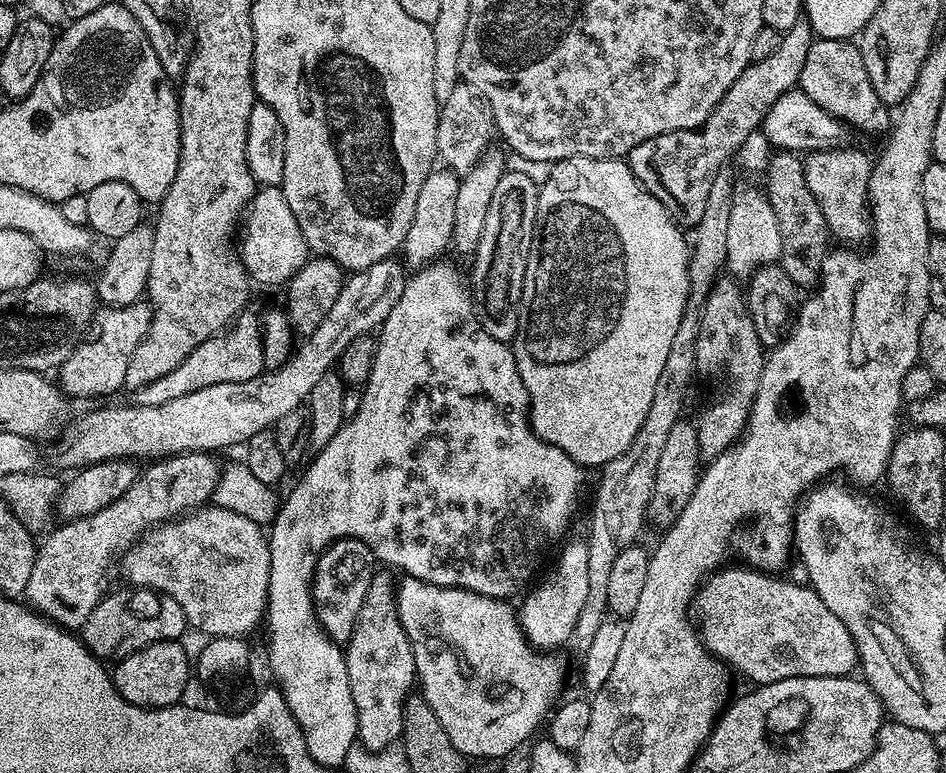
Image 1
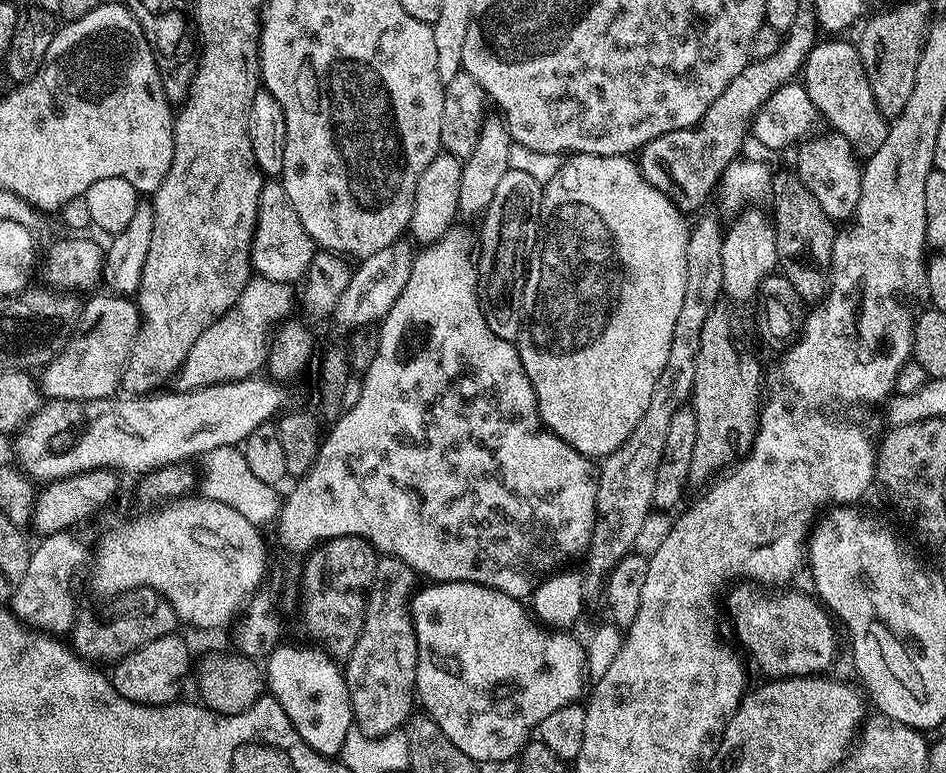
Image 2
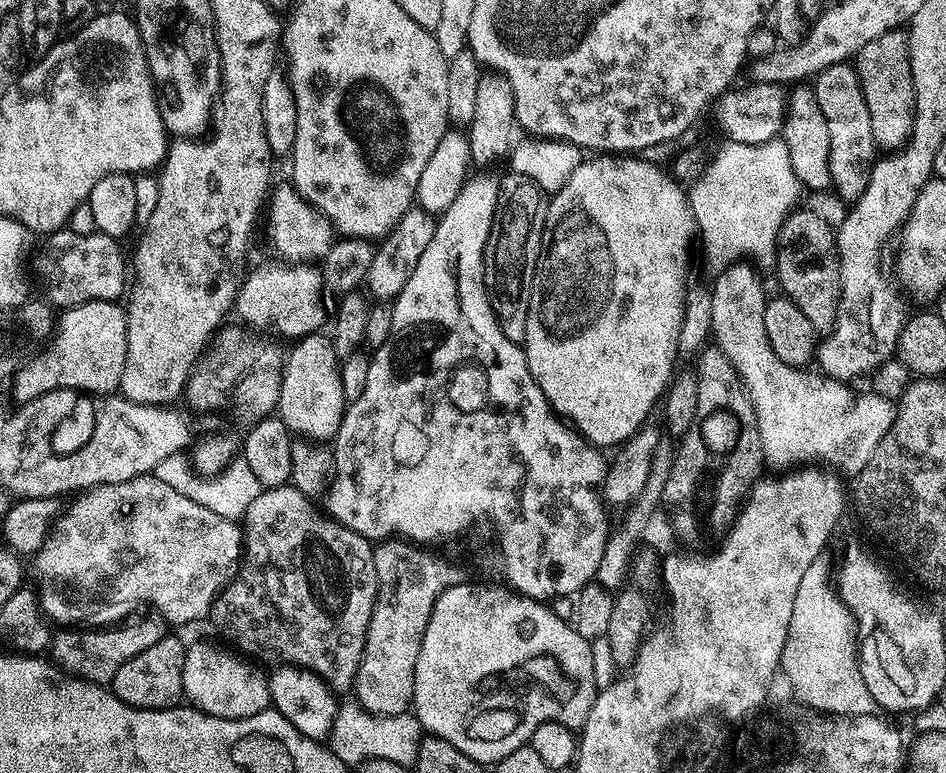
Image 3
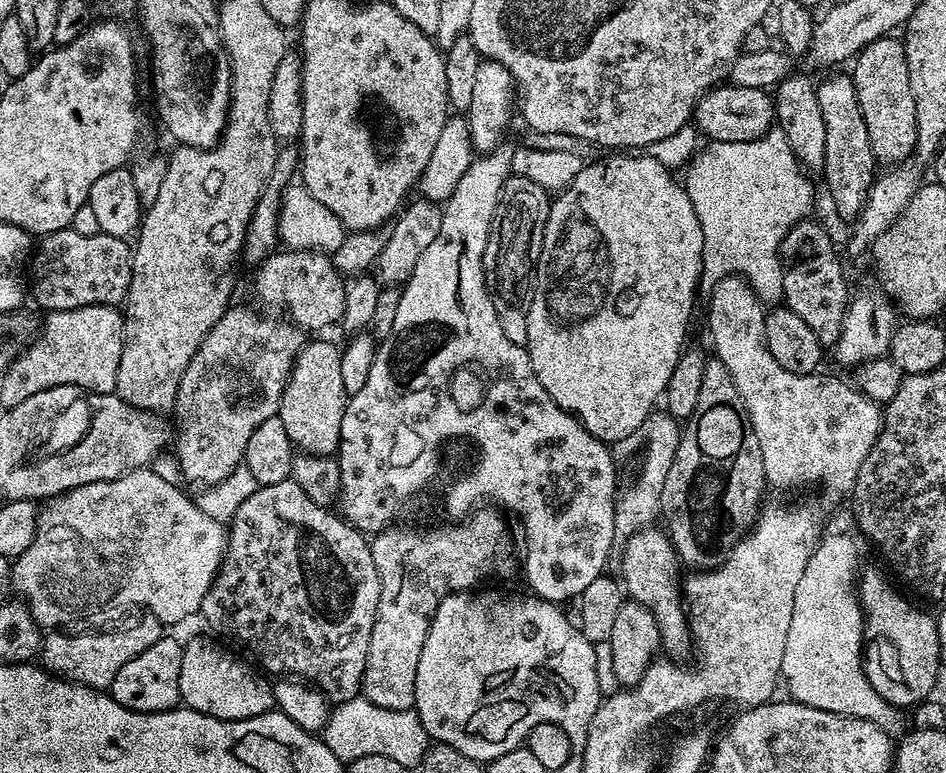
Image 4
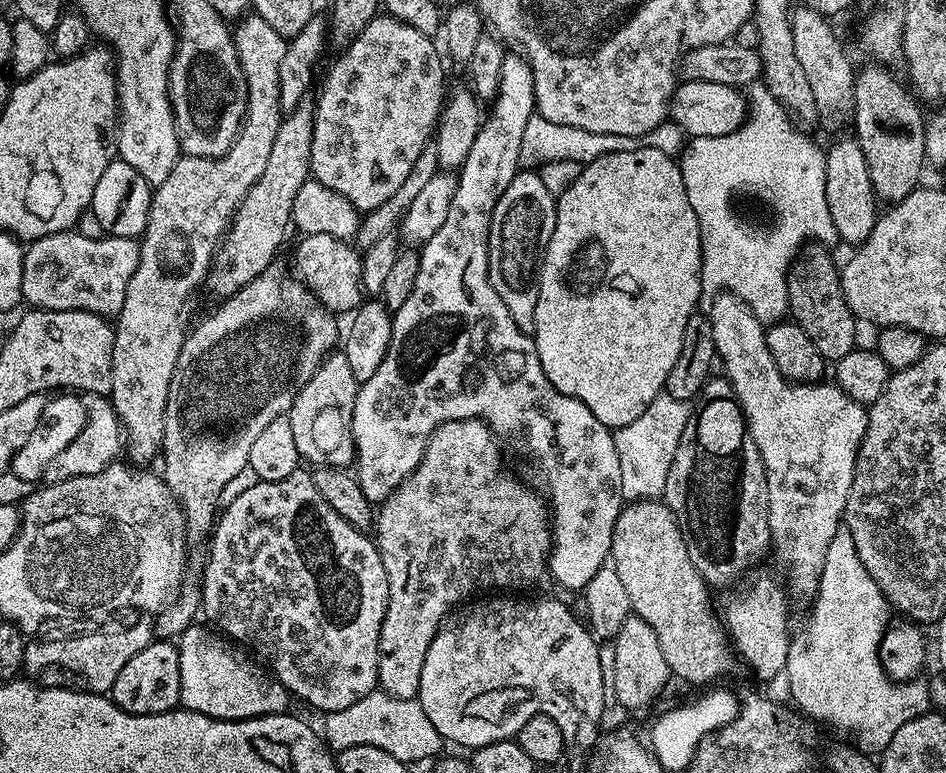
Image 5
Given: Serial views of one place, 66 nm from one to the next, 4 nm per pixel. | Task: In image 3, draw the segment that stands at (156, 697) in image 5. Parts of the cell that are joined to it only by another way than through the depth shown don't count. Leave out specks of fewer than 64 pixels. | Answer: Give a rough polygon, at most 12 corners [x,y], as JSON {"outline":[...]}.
{"outline":[[175,634],[134,654],[110,690],[131,708],[185,699],[185,641]]}

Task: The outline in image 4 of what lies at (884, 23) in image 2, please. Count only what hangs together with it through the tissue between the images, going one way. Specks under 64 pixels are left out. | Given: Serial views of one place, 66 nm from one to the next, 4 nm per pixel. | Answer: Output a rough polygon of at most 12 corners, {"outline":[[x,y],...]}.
{"outline":[[879,36],[850,75],[877,165],[916,151],[903,39]]}

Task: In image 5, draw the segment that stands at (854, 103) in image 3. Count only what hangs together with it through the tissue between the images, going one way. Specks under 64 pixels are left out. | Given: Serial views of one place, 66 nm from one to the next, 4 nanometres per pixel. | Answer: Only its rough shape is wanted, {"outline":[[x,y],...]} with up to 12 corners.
{"outline":[[855,138],[826,148],[826,211],[841,241],[874,230],[878,201]]}

